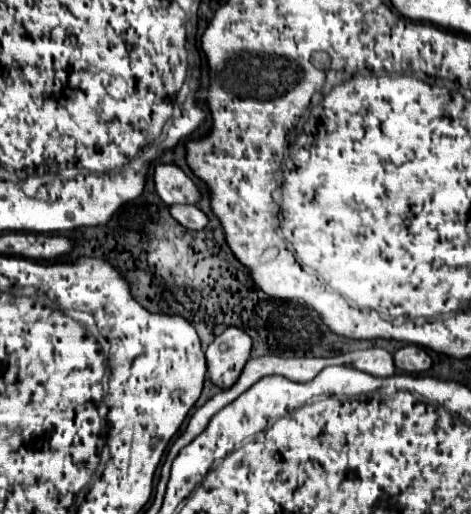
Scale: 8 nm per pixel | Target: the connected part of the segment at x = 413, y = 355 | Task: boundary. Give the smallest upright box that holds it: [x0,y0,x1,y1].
[394,344,432,374]

